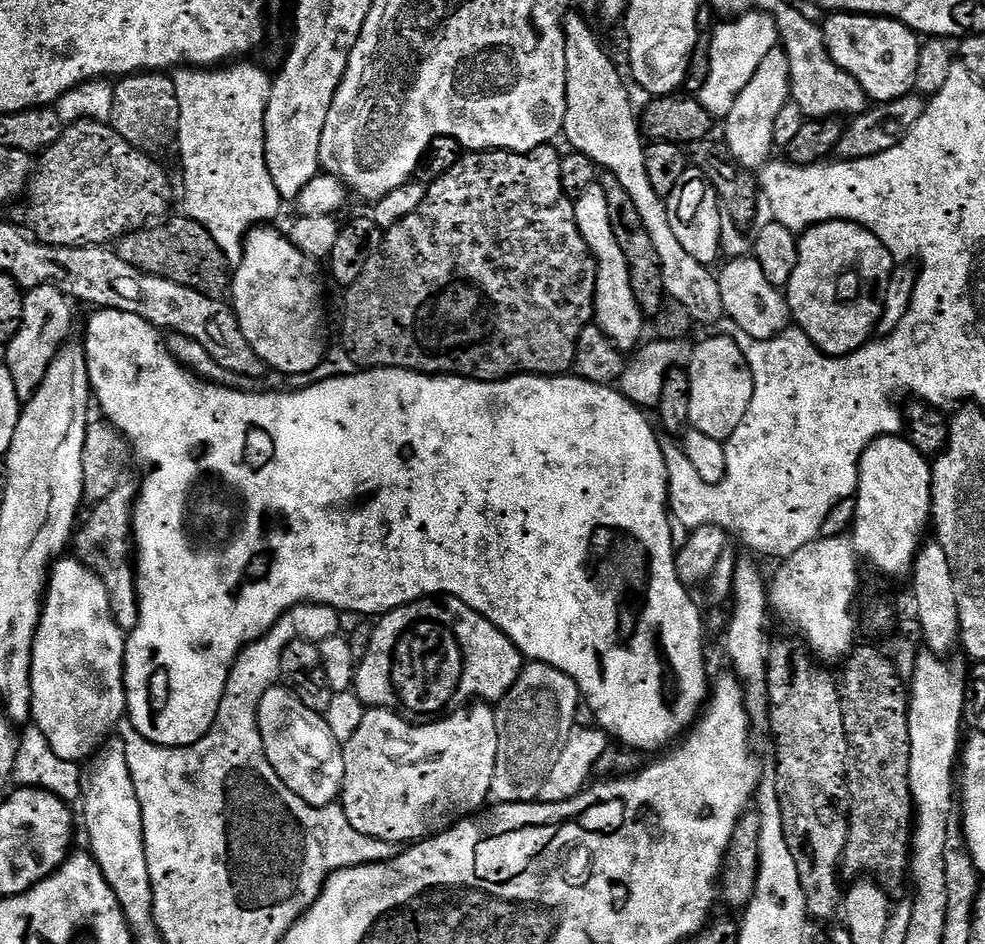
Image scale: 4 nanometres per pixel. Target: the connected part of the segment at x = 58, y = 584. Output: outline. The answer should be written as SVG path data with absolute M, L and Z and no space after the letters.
M75 558L64 559L57 559L52 566L48 577L48 586L44 593L44 607L40 609L40 625L36 631L34 646L32 647L32 720L42 730L42 734L46 736L50 746L53 747L54 754L58 758L83 762L117 731L120 721L125 719L128 706L128 699L124 693L124 646L126 634L113 620L110 598L106 594L104 584L96 577L95 572L91 572L86 565L81 564Z

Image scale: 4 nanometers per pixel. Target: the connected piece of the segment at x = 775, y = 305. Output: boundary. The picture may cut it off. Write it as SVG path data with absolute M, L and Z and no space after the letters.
M754 258L729 259L724 269L719 269L718 279L722 290L724 316L732 319L743 335L755 340L772 340L790 324L790 313L785 293L775 288L762 274L762 266Z

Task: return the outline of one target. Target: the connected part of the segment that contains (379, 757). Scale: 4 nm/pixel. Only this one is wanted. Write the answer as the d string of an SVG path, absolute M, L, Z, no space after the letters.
M473 702L431 722L413 722L386 708L368 708L354 738L342 746L342 807L346 818L350 818L350 826L354 826L358 834L401 846L426 840L453 828L458 821L481 811L489 803L499 737L496 713L488 702Z

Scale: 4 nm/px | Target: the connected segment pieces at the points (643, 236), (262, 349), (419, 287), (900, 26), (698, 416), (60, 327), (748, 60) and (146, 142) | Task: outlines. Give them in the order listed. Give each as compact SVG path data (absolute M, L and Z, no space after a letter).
M604 172L598 180L600 189L606 194L606 206L610 210L610 226L614 230L614 238L618 238L618 246L622 246L622 254L626 254L626 262L630 270L630 284L634 290L634 296L640 306L640 311L645 317L654 318L658 310L663 306L666 293L662 282L662 262L658 258L658 250L654 250L654 241L642 223L642 217L638 215L638 206L634 206L630 194L614 178L612 172Z
M257 226L244 237L244 257L240 264L235 265L230 276L230 303L236 311L238 326L242 326L242 334L246 334L246 342L250 342L254 354L258 354L258 358L265 366L271 371L273 368L274 371L281 372L284 376L304 376L307 372L314 371L323 362L324 351L328 348L328 328L324 325L324 284L320 281L319 270L316 269L319 268L317 261L311 256L302 254L302 250L298 250L298 246L294 246L285 233L283 236L278 229L272 227L276 226Z
M544 144L540 148L535 148L529 152L506 152L503 150L489 150L487 152L468 152L461 155L460 161L442 178L438 178L433 184L427 185L422 206L414 210L414 214L406 214L394 226L390 226L384 233L382 246L370 258L370 263L366 265L366 270L362 270L362 275L358 282L347 285L344 296L344 348L348 351L350 359L356 363L355 367L360 370L369 368L404 368L408 372L423 372L425 374L435 374L438 376L464 376L467 380L506 380L509 376L519 376L521 374L535 374L538 376L562 376L571 373L574 368L574 354L578 346L578 334L586 330L588 324L593 323L596 315L596 259L592 256L591 250L586 246L582 234L578 230L576 221L576 206L572 199L562 190L562 174L560 173L561 153L555 152L552 144Z
M833 12L827 18L829 19L828 21L823 21L822 31L824 33L824 41L826 42L826 50L830 54L830 58L834 58L834 62L838 62L838 66L842 70L846 70L855 80L857 80L857 82L859 82L862 86L862 90L868 95L869 101L875 102L876 104L885 104L891 100L897 100L898 98L907 96L915 89L916 75L918 74L918 54L920 53L922 40L911 28L907 28L900 20L881 18L878 16L862 16L858 12Z
M728 336L702 341L686 371L691 384L689 427L708 438L726 442L745 420L753 401L753 374L739 341Z
M39 284L37 288L27 289L22 326L16 337L7 344L5 352L8 353L3 360L10 370L10 378L14 378L14 387L18 389L18 398L22 402L38 390L60 347L71 337L68 335L72 332L72 307L73 301L52 284Z
M748 12L745 16L728 18L720 23L715 25L712 34L710 78L706 78L706 86L702 86L698 94L702 106L706 106L713 118L726 117L730 110L734 110L738 94L746 90L746 82L750 82L758 66L762 66L762 58L778 46L776 22L766 12Z
M141 73L119 79L114 86L114 107L109 123L136 149L149 154L172 146L176 141L181 111L177 88L165 73Z

